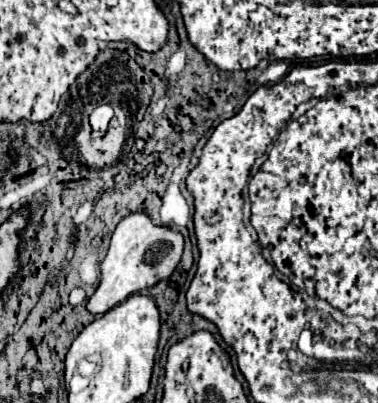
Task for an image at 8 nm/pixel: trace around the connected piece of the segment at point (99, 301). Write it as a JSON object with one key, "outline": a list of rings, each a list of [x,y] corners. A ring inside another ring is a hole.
{"outline":[[[140,212],[122,218],[112,234],[110,250],[100,264],[100,274],[102,274],[100,286],[96,288],[92,298],[86,302],[88,312],[98,316],[106,314],[108,310],[122,304],[132,294],[152,288],[160,280],[166,280],[178,266],[182,258],[182,250],[184,250],[184,238],[180,232],[154,226],[152,220]]]}

